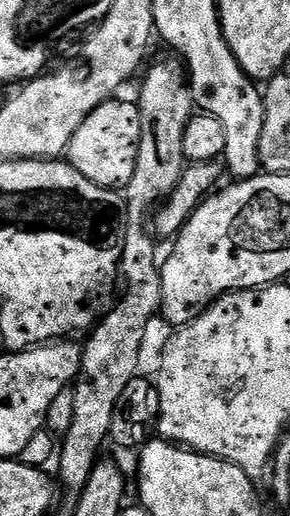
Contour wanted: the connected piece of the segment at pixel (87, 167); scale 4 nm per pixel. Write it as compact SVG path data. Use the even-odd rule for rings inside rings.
M114 97L108 103L100 103L75 129L69 142L67 162L87 181L100 187L124 189L135 177L135 161L139 161L139 141L143 133L141 108L136 102L124 103L121 97Z

